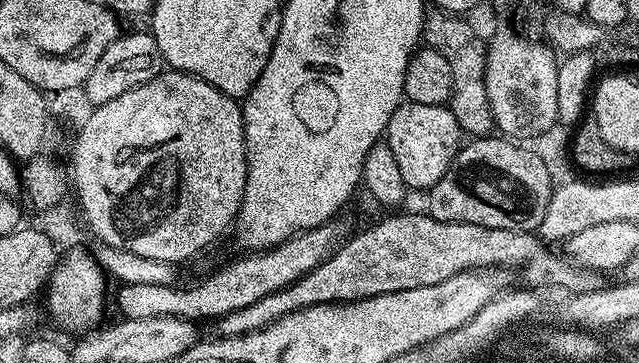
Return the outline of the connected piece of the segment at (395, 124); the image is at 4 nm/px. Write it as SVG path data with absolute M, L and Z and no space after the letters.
M404 101L389 117L385 141L389 149L393 149L393 158L397 161L397 169L401 169L407 188L412 192L426 192L445 177L453 157L459 152L461 132L450 106L417 105Z

